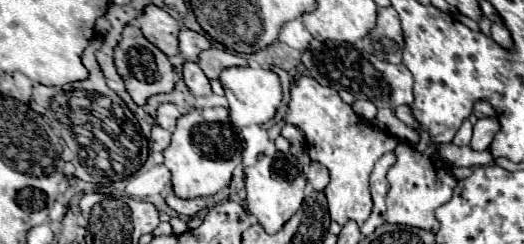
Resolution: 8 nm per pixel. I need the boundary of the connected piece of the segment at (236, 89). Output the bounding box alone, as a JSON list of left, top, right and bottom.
[219,66,283,128]

